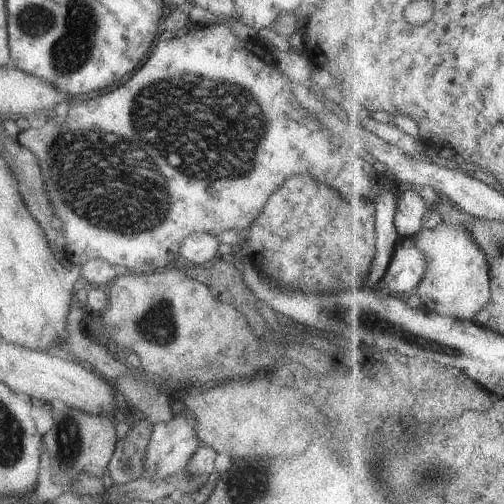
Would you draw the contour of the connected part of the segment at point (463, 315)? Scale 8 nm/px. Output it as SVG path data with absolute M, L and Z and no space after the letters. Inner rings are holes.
M443 222L433 229L422 229L415 235L417 247L429 259L429 272L417 286L424 308L462 320L476 320L477 314L488 307L492 296L491 262L468 224Z

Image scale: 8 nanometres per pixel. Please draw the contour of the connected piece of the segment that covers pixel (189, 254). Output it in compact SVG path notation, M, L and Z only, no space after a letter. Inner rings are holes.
M192 233L181 242L180 263L205 265L212 263L219 254L217 236L208 233Z

